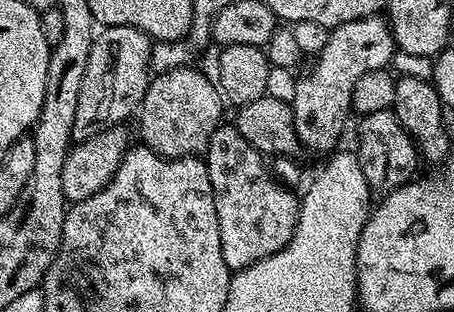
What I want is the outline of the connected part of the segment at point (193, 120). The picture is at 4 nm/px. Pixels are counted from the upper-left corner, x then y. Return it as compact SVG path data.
M177 66L174 70L165 70L154 77L149 83L147 92L143 96L139 107L141 118L141 138L144 145L149 146L159 156L164 158L192 158L204 155L209 146L209 137L222 125L221 106L223 95L214 79L209 78L201 70L193 66Z

